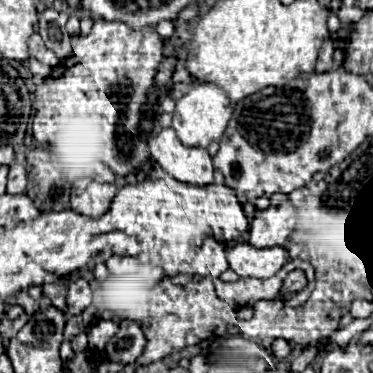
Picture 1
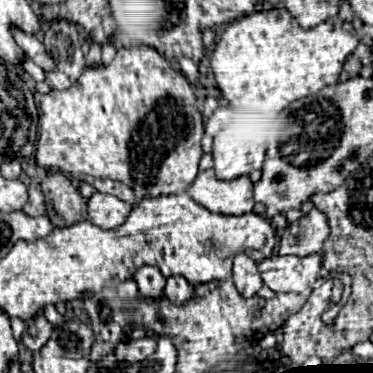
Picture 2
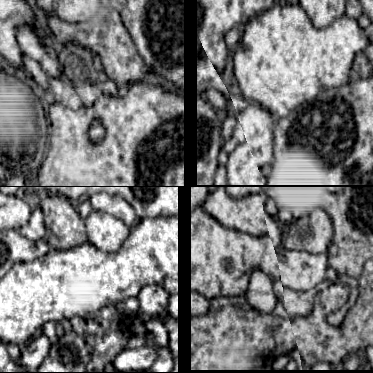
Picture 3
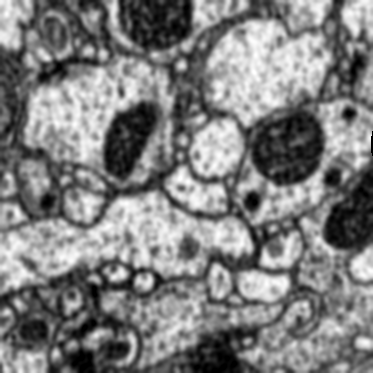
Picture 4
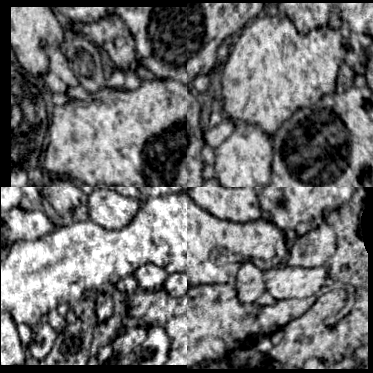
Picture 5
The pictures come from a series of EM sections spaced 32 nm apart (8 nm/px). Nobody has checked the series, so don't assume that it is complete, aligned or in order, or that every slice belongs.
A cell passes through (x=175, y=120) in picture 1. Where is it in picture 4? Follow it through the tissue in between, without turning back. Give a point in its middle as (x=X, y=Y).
(x=217, y=150)

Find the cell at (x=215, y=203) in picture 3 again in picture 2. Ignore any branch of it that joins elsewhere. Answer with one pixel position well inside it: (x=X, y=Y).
(x=228, y=197)

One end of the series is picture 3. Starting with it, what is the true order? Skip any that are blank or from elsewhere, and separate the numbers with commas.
3, 2, 5, 4, 1

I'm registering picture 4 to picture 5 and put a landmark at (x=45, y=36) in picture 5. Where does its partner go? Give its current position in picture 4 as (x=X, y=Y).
(x=16, y=9)

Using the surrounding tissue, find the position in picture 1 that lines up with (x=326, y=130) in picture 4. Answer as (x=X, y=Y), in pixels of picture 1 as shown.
(x=319, y=106)

